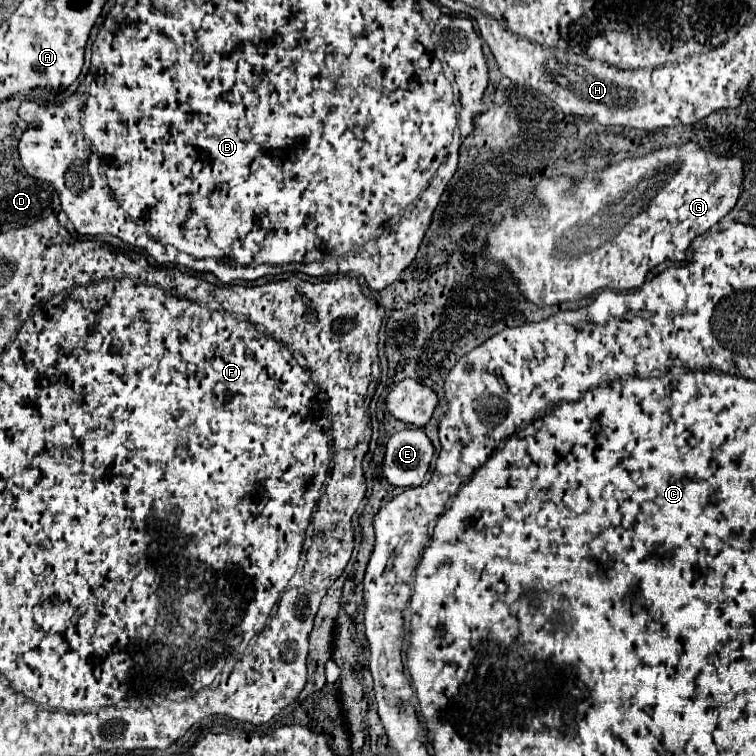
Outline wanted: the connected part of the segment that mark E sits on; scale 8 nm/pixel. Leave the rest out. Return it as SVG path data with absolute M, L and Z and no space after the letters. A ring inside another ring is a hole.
M405 428L387 442L383 476L399 488L421 486L433 458L433 444L419 428Z

